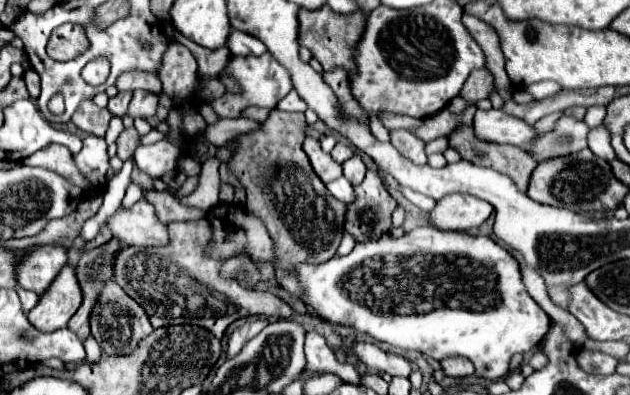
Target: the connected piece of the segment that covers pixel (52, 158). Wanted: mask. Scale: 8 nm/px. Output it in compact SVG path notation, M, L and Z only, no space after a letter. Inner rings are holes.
M49 144L47 148L31 154L29 158L23 160L23 164L27 166L43 166L47 170L53 170L61 176L69 176L73 182L77 184L83 184L83 176L79 174L79 170L75 168L73 164L73 158L71 158L71 152L59 144Z

